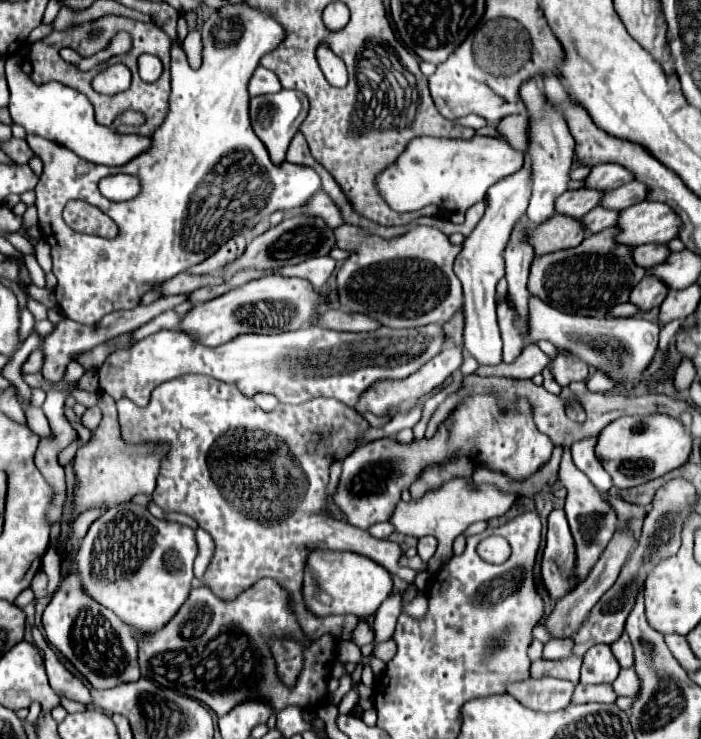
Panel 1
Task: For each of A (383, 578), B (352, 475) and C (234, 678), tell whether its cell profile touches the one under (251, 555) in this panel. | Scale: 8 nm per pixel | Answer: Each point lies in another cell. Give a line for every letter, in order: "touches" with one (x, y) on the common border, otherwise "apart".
A: touches (340, 550)
B: touches (355, 526)
C: touches (275, 634)

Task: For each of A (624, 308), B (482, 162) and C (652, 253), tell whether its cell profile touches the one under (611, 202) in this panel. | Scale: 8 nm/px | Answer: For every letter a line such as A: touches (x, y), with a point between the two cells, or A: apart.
A: apart
B: apart
C: apart

